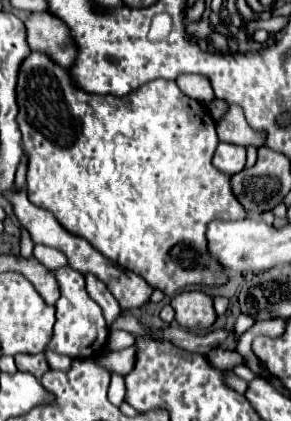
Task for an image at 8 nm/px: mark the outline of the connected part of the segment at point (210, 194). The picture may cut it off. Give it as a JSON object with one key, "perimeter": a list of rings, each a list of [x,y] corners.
{"perimeter":[[[31,52],[29,58],[21,64],[19,70],[19,82],[17,82],[17,104],[19,104],[19,128],[23,134],[23,150],[29,156],[29,170],[27,170],[27,196],[29,200],[43,208],[49,210],[55,220],[71,234],[85,238],[89,244],[93,244],[105,258],[117,262],[121,268],[131,270],[135,274],[139,274],[141,278],[145,278],[145,282],[155,288],[161,290],[165,296],[173,296],[179,290],[185,290],[187,286],[209,286],[209,288],[219,288],[225,286],[229,282],[229,272],[209,254],[207,250],[207,224],[211,220],[243,220],[247,218],[247,210],[239,204],[239,200],[235,198],[233,190],[231,190],[231,176],[225,172],[219,172],[213,164],[213,152],[219,144],[217,134],[215,134],[215,122],[209,116],[209,112],[197,102],[187,98],[175,82],[169,80],[153,80],[147,82],[143,88],[131,92],[129,96],[97,96],[97,94],[87,94],[83,90],[77,90],[71,84],[71,76],[67,68],[57,66],[55,62],[51,62],[45,54],[37,54]]]}

